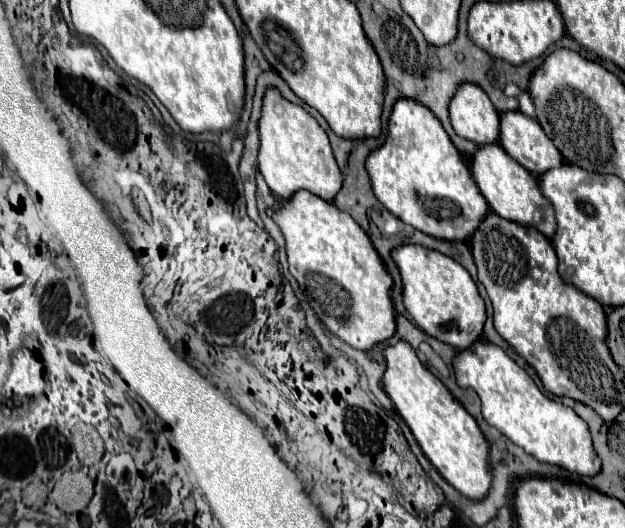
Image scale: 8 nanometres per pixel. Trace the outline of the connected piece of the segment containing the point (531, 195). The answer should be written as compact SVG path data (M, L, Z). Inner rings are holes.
M488 144L478 148L478 152L472 158L472 176L480 192L488 200L492 212L498 212L498 216L522 226L528 226L528 224L536 226L546 238L554 236L556 218L554 218L550 200L542 196L538 180L530 172L526 172L526 168L522 168L514 158L510 158L500 144ZM532 214L534 214L534 220L532 220Z

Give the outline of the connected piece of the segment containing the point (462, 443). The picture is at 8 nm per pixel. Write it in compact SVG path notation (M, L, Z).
M398 342L384 350L386 372L382 378L384 390L392 398L396 410L412 430L426 458L434 468L468 500L482 500L492 482L488 466L488 442L478 428L476 420L464 410L464 406L448 392L448 388L418 360L414 348L408 342Z

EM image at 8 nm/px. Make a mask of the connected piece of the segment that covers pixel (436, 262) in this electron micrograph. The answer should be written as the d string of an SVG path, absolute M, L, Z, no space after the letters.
M400 246L392 252L392 258L402 274L404 306L420 330L456 350L468 348L482 336L482 326L486 320L484 300L464 266L436 250L422 246Z

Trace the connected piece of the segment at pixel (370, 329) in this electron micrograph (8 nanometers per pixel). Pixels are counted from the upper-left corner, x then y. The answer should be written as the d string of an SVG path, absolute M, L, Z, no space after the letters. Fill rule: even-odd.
M298 190L290 200L282 202L278 210L270 210L270 216L280 226L286 238L288 270L308 296L308 302L320 322L334 336L338 336L356 350L370 352L374 344L388 340L396 330L396 316L390 298L392 276L386 272L382 258L374 250L366 232L362 232L360 224L350 214L338 210L332 202L326 202L308 190Z

